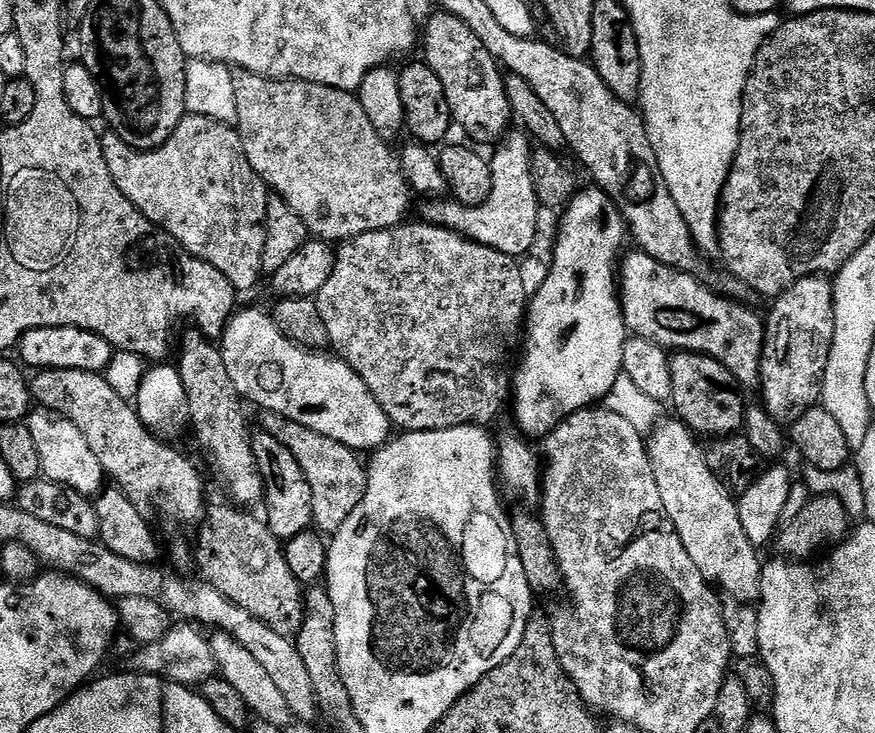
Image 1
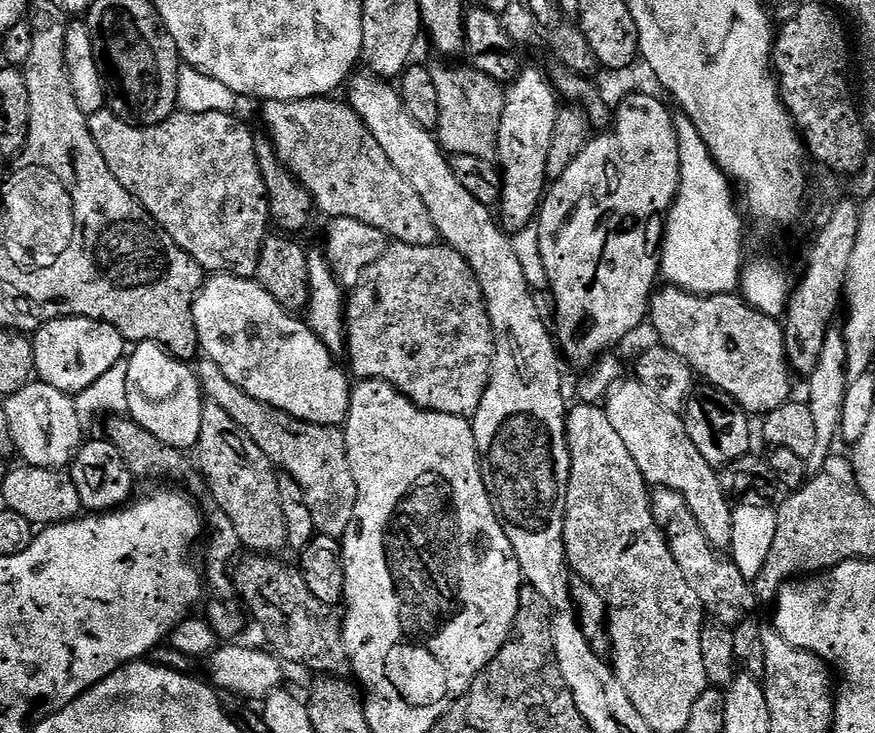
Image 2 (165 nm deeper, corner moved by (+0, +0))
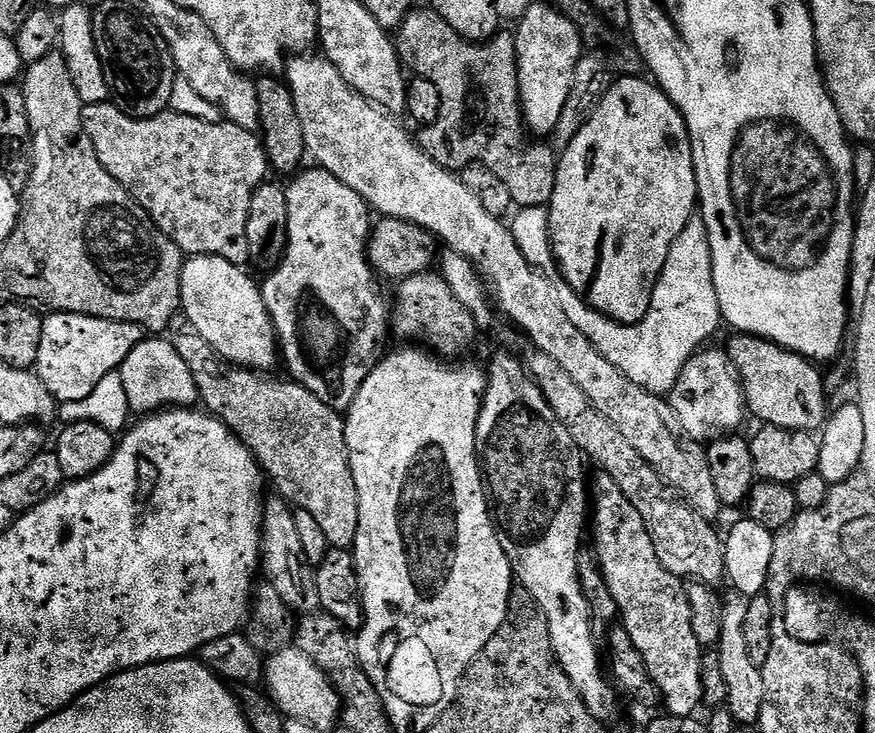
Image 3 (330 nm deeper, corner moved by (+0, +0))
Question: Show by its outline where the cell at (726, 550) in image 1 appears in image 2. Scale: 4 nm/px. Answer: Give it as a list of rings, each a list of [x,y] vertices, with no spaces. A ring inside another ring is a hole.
[[[623,384],[607,397],[606,411],[614,430],[622,434],[626,450],[630,450],[634,462],[638,462],[638,470],[642,470],[649,485],[669,488],[682,496],[713,548],[731,549],[734,508],[728,497],[722,494],[717,469],[698,454],[698,446],[690,442],[684,421],[677,413],[666,410],[641,384]]]

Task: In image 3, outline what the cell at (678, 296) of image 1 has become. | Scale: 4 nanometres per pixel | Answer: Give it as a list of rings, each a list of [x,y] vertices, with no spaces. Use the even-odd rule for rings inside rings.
[[[736,334],[733,337],[726,345],[726,351],[744,385],[747,411],[751,415],[753,412],[764,426],[810,433],[823,429],[830,407],[825,377],[820,377],[816,369],[819,367],[799,352],[792,352],[760,336]]]

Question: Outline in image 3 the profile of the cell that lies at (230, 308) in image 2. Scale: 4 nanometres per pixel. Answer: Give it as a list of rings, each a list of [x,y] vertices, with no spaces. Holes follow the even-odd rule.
[[[194,256],[184,261],[182,270],[182,290],[180,291],[180,302],[182,305],[182,316],[187,323],[224,360],[236,364],[240,368],[249,368],[252,372],[261,374],[271,373],[275,364],[281,363],[280,346],[276,339],[276,328],[272,325],[270,314],[266,310],[264,294],[259,283],[256,284],[244,273],[245,269],[238,264],[226,262],[226,258],[217,256]]]

